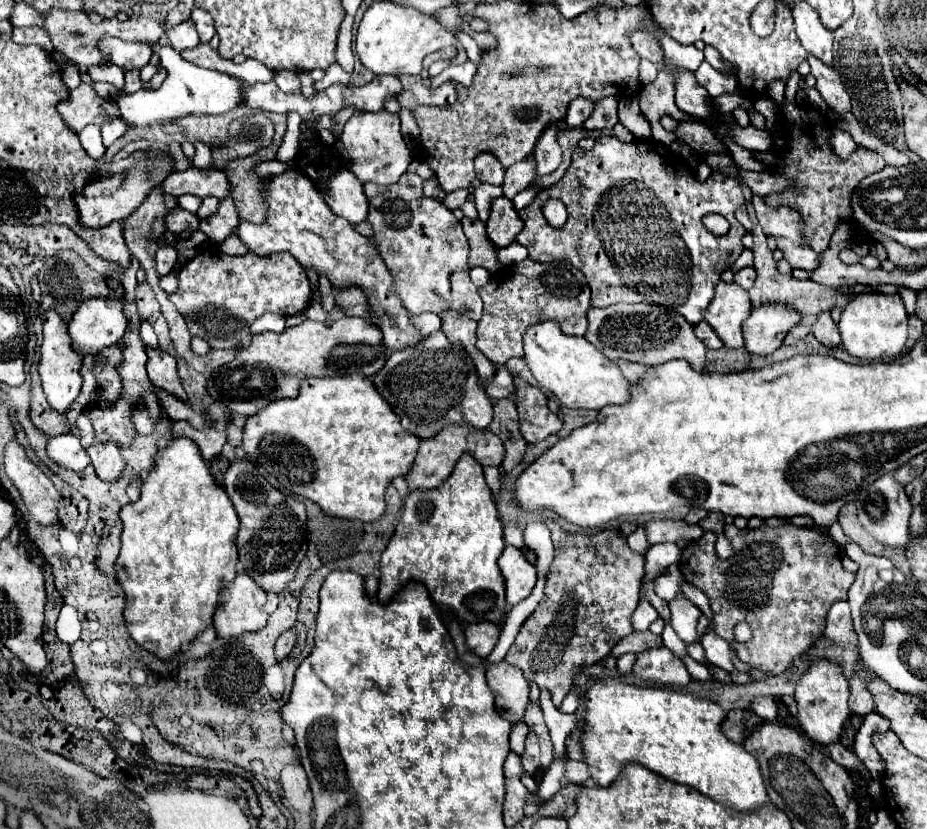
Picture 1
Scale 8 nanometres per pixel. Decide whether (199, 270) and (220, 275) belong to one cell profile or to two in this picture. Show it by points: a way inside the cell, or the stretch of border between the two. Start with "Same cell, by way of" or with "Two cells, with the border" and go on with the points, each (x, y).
Same cell, by way of (209, 274)

